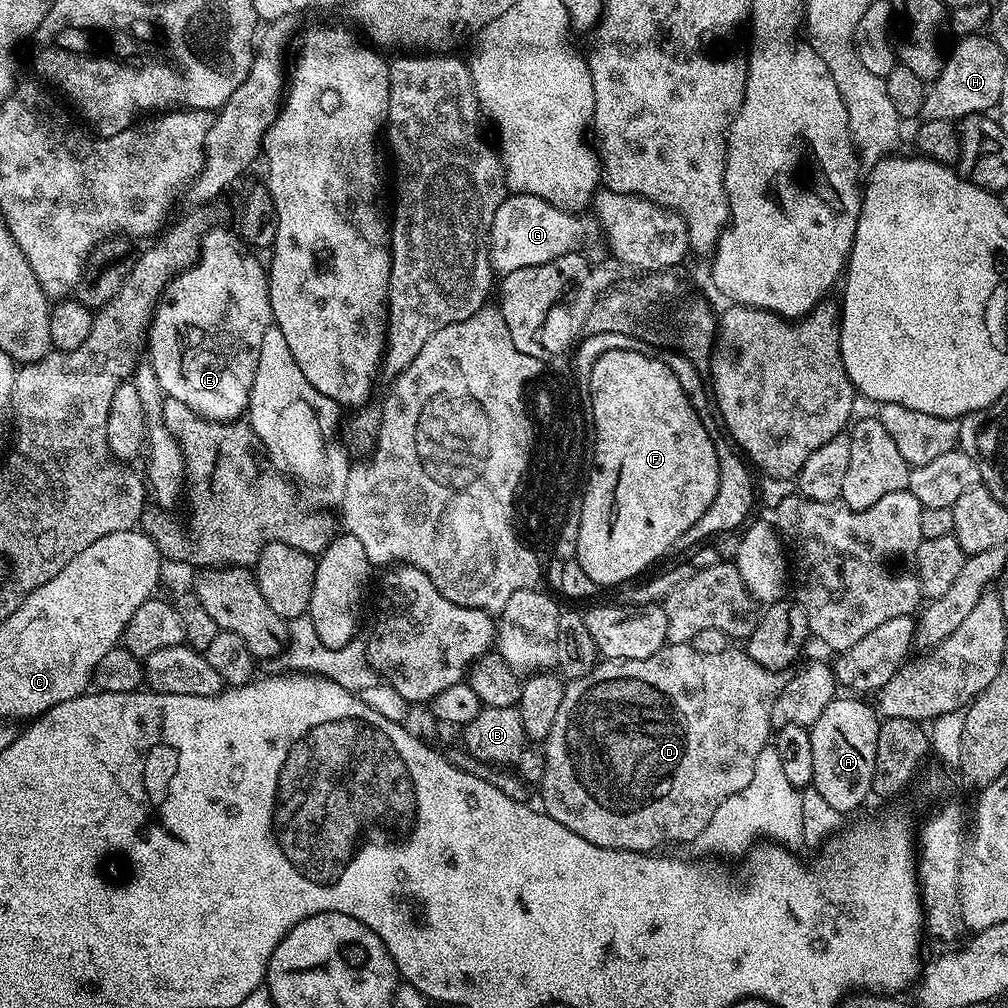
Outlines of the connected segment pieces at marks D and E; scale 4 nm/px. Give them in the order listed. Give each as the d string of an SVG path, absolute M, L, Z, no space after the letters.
M691 643L668 644L659 648L650 658L630 658L629 660L601 659L584 676L577 680L568 680L564 685L562 706L558 706L558 714L554 714L554 726L550 726L548 739L543 741L544 777L538 784L540 796L544 799L543 811L548 813L554 822L562 822L566 830L574 830L578 838L586 838L586 842L594 842L599 848L622 848L631 852L647 852L660 850L663 844L684 844L687 840L699 841L706 830L710 818L714 818L714 810L730 798L730 794L738 794L738 790L750 782L754 774L754 762L758 762L758 754L769 747L770 737L774 732L772 707L778 694L784 689L785 677L771 667L754 662L747 651L730 646L722 654L702 654L692 647Z
M224 228L205 231L200 241L200 257L191 268L168 281L146 337L146 352L152 355L150 363L165 396L186 402L190 410L207 420L221 422L239 421L247 413L254 370L258 370L258 350L262 350L262 334L274 324L265 265L260 265L252 257L255 255L229 232Z

